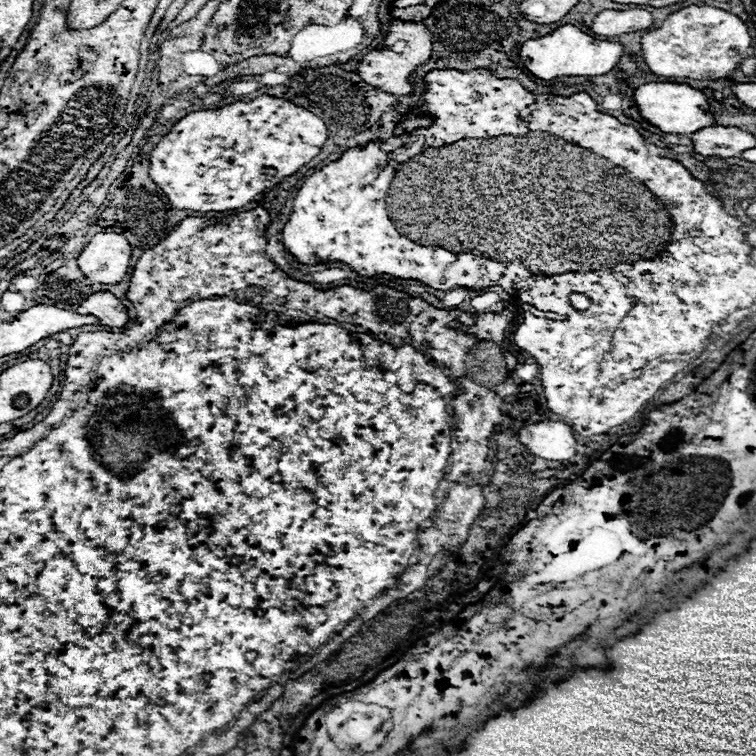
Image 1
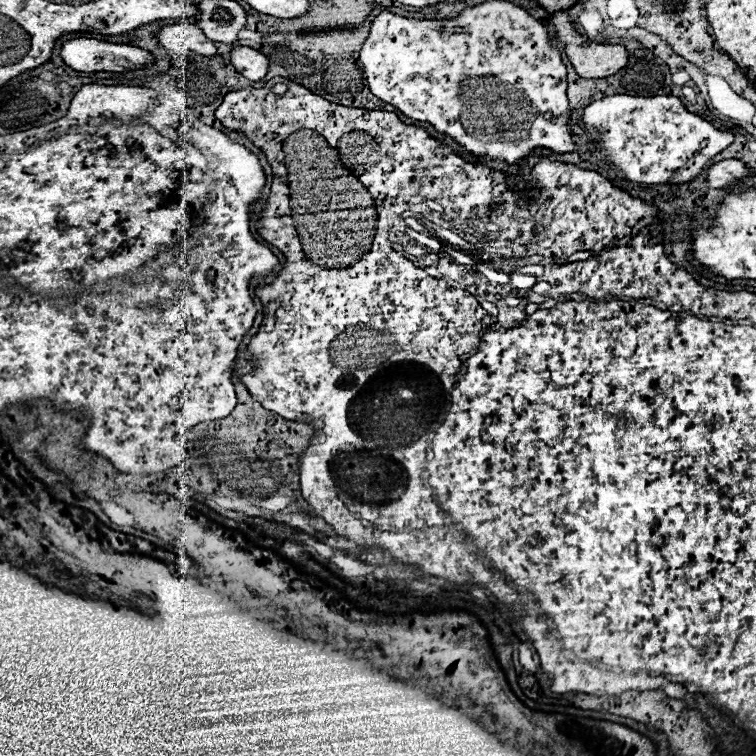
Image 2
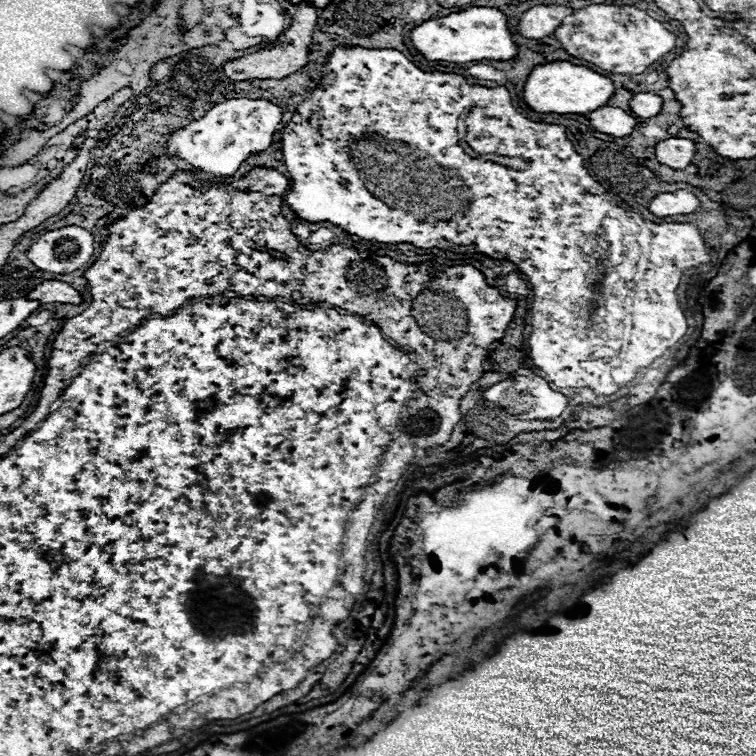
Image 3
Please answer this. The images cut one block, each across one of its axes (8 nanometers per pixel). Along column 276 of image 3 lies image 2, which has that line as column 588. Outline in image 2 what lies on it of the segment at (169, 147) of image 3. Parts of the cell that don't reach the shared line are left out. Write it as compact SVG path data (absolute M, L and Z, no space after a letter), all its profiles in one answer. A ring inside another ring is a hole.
M606 96L586 106L582 120L600 132L602 152L622 170L624 178L644 184L684 184L698 176L706 162L735 139L732 133L718 130L704 118L688 112L676 96Z

